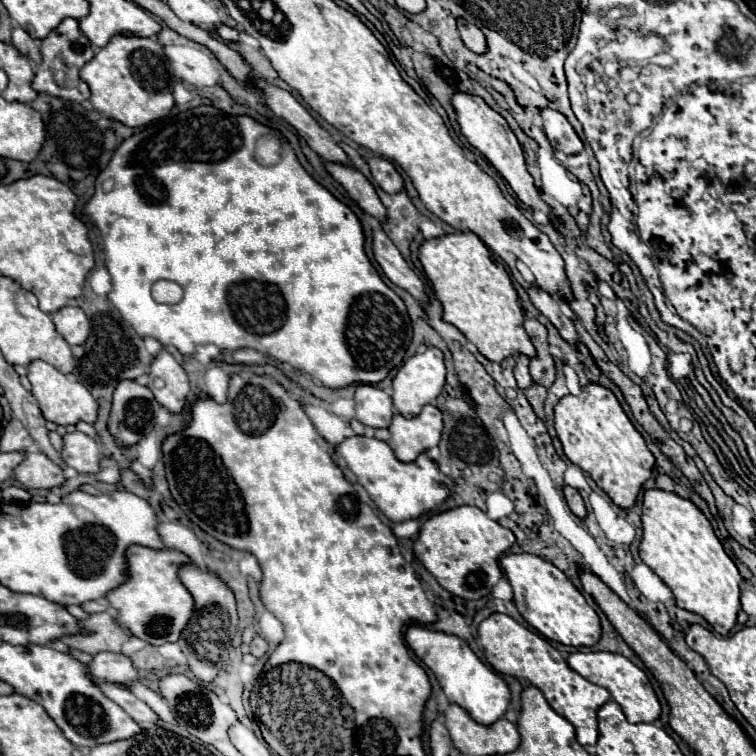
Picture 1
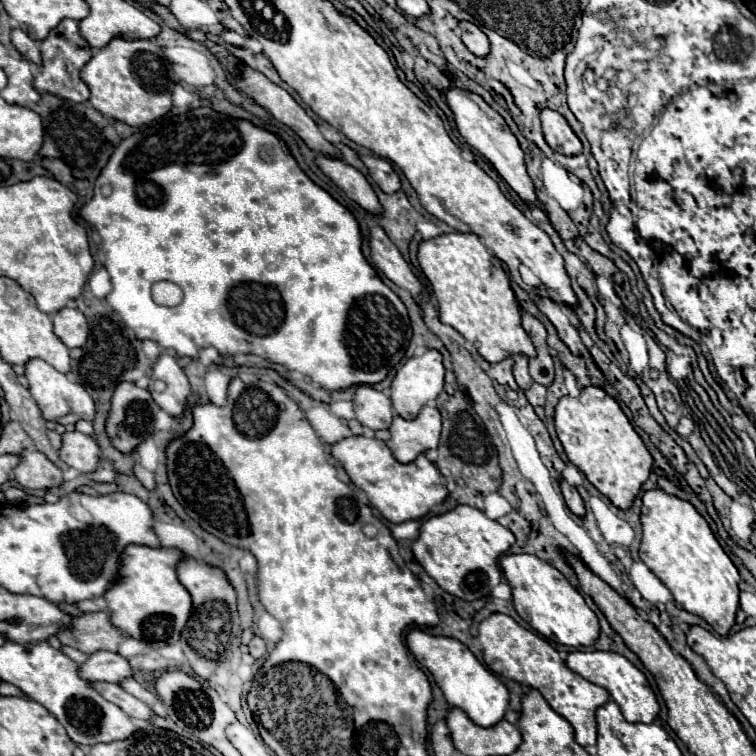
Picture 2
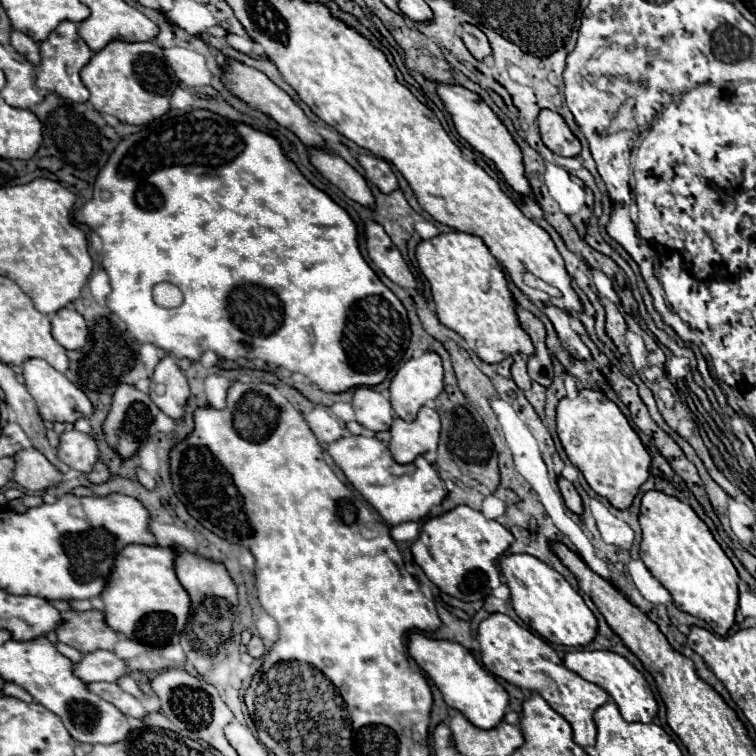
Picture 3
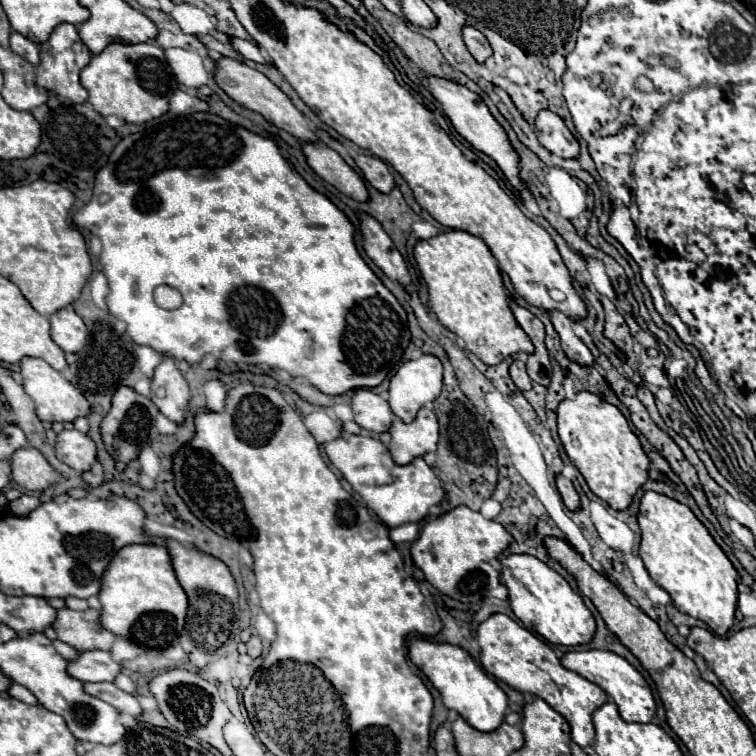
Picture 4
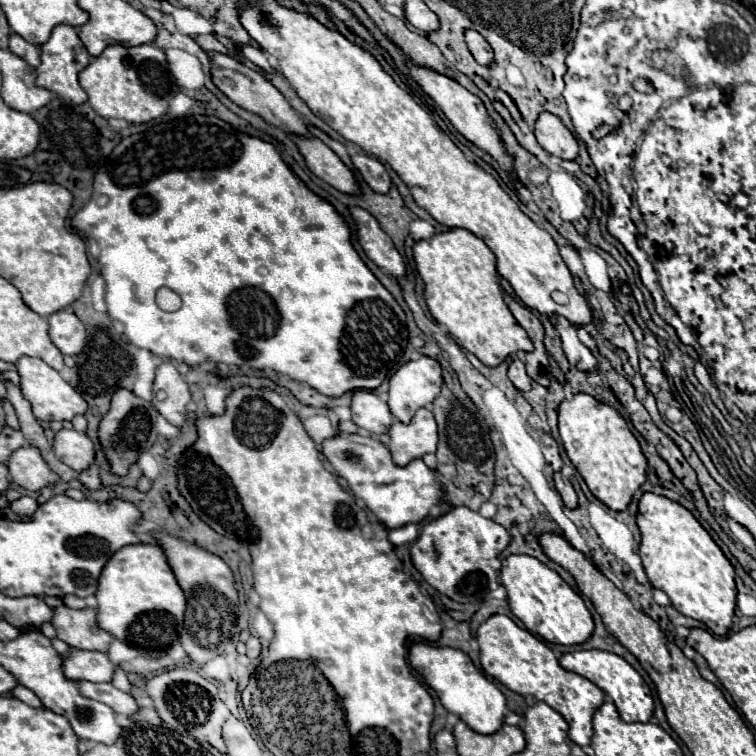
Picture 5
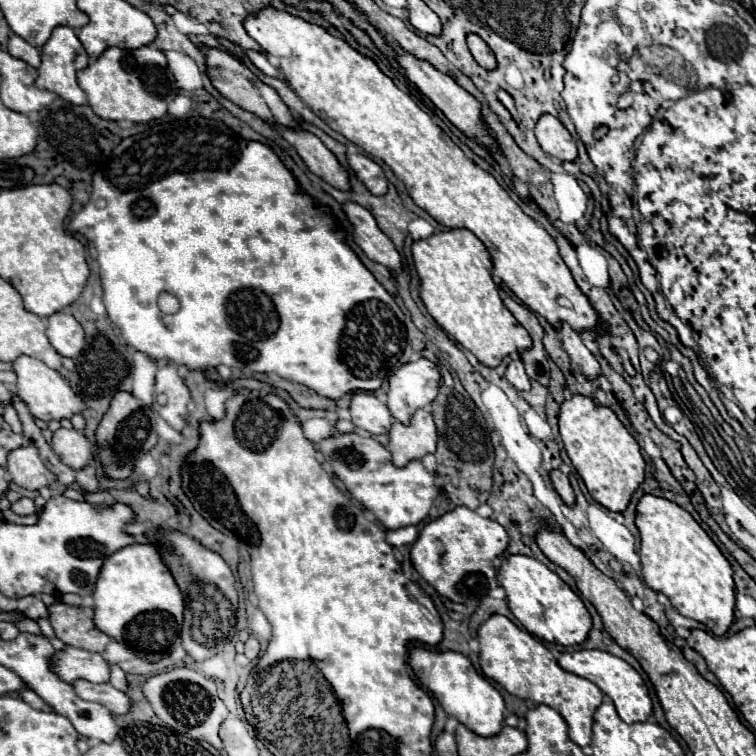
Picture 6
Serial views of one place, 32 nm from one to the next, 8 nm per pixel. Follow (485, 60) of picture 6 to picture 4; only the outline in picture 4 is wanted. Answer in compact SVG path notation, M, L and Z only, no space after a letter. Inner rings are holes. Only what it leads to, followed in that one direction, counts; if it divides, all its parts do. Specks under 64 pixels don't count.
M464 28L462 34L464 34L464 42L466 42L470 54L476 58L476 62L484 64L492 56L492 48L490 48L488 40L484 38L484 34L478 32L476 28Z

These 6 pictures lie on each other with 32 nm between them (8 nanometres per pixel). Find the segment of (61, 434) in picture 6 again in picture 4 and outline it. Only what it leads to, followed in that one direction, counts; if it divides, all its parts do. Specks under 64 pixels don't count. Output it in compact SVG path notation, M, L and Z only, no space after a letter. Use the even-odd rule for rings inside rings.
M62 430L56 436L56 456L70 468L86 472L96 460L96 446L88 434L78 430Z

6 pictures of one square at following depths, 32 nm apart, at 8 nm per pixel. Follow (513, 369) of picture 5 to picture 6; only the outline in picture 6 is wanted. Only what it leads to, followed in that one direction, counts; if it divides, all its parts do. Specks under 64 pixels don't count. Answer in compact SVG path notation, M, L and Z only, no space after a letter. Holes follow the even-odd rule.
M516 358L516 360L512 360L512 362L508 364L506 380L508 380L518 392L522 392L522 390L530 390L530 378L526 376L520 358Z

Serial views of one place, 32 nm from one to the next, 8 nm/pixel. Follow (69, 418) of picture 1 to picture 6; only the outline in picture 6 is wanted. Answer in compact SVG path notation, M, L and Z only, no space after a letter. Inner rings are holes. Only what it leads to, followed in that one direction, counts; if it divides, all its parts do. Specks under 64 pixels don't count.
M18 356L12 362L12 370L16 374L16 396L28 406L28 410L34 418L50 422L50 420L70 418L72 414L78 414L84 410L84 402L72 392L68 382L64 382L60 378L60 374L56 370L48 368L42 360L32 358L32 356Z

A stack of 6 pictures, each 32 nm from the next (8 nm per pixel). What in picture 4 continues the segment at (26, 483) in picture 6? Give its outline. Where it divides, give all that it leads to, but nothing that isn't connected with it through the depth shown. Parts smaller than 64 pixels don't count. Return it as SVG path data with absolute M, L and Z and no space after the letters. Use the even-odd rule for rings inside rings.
M20 448L10 458L12 480L26 490L44 490L62 476L46 462L36 448Z

